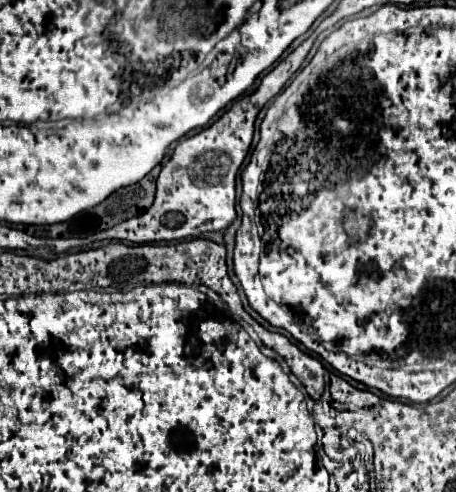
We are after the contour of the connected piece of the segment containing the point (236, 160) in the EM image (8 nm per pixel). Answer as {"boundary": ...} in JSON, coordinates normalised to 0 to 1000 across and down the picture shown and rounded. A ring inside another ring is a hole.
{"boundary":[[[689,75],[654,91],[627,120],[618,120],[570,169],[570,177],[522,201],[478,246],[439,270],[399,283],[382,303],[373,327],[355,339],[346,356],[346,384],[338,417],[307,441],[281,445],[246,465],[213,470],[189,484],[171,484],[167,502],[191,500],[208,490],[289,490],[289,494],[333,494],[333,490],[386,490],[408,482],[430,482],[439,474],[491,470],[522,441],[518,433],[518,356],[548,303],[557,278],[557,246],[570,222],[601,201],[614,181],[654,144],[675,104],[684,100]]]}

